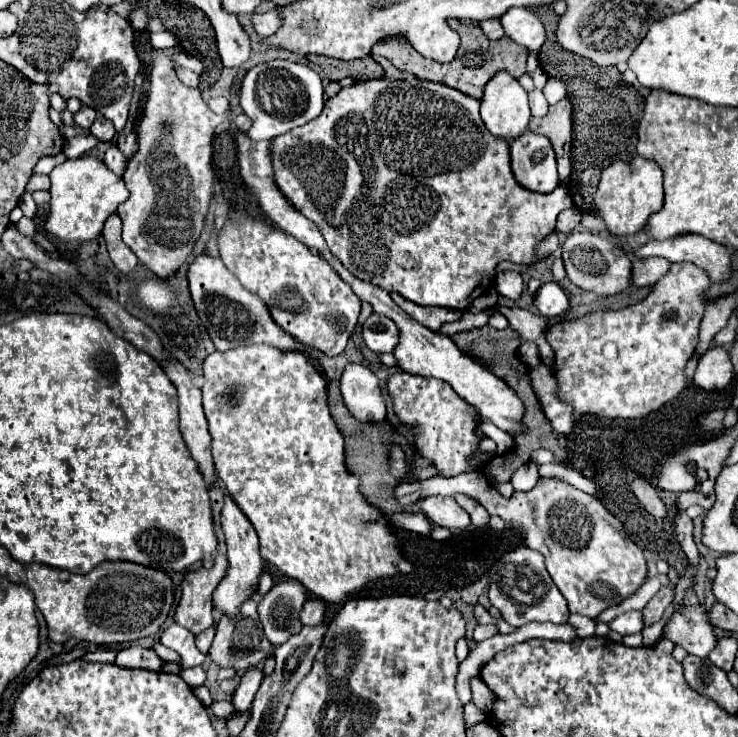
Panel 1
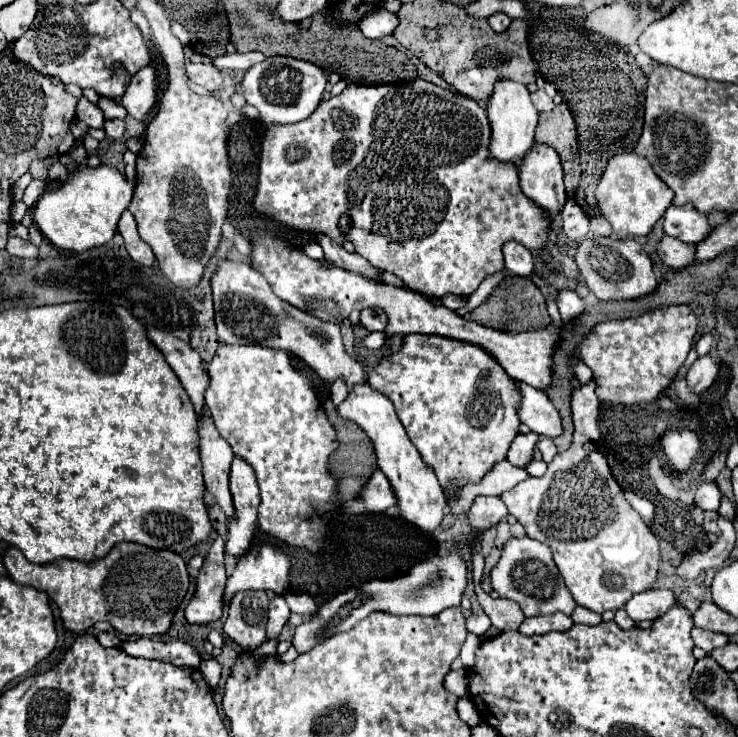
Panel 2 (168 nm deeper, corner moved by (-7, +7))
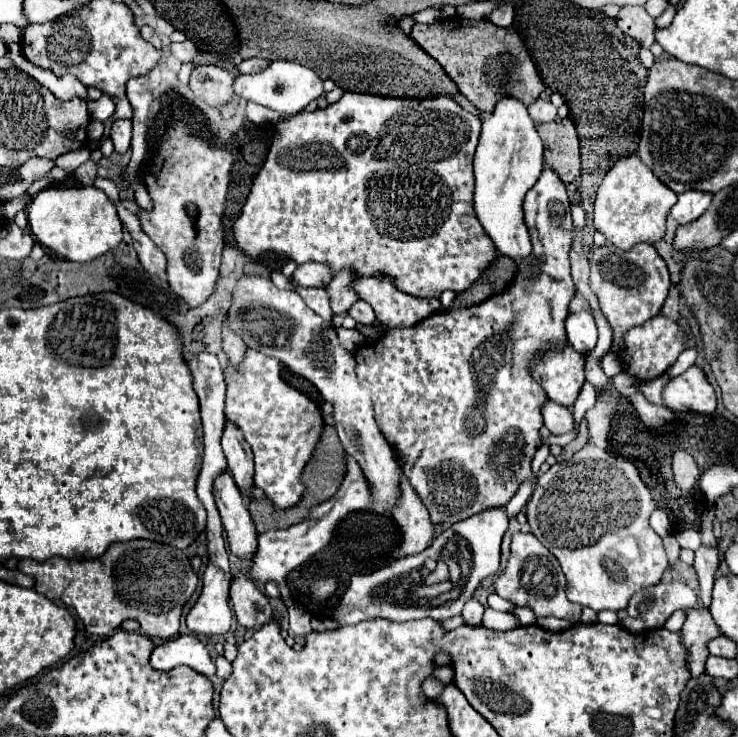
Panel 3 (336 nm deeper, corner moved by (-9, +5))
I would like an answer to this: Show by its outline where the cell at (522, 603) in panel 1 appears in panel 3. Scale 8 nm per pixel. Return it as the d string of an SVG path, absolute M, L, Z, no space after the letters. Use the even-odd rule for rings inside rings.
M516 532L512 538L512 554L506 564L506 570L494 582L496 594L514 602L516 606L532 608L536 616L556 616L572 624L578 624L582 616L582 608L566 598L564 584L566 580L554 554L550 554L550 550L546 550L532 532L528 534Z

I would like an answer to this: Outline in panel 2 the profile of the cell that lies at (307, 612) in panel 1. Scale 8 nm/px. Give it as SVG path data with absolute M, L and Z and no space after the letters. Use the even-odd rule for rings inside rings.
M286 592L284 594L288 606L292 612L298 612L298 614L314 614L318 610L316 602L312 596L308 594L294 594L294 592Z

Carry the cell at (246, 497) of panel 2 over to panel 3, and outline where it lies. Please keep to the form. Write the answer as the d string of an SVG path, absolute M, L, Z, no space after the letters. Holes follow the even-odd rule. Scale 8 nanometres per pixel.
M226 420L226 428L222 434L222 448L228 458L228 470L232 472L234 482L238 484L240 492L246 498L254 496L254 462L252 462L252 448L244 440L244 434L240 434L240 428L236 428L232 422Z

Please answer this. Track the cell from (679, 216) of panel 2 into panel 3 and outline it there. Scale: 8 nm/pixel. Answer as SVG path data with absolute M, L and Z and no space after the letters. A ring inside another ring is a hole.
M686 190L684 194L678 194L678 202L672 206L672 216L678 224L690 224L710 206L710 202L712 194Z

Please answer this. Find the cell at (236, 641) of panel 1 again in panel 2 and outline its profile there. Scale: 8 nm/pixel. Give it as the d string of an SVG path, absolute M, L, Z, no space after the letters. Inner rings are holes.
M238 592L228 608L222 634L242 650L256 650L266 642L268 598L266 592Z

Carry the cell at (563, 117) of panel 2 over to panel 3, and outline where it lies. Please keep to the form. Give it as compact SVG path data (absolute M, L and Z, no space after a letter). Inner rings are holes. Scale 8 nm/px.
M556 118L548 124L536 124L544 142L544 162L564 182L570 202L578 204L580 186L580 146L578 134L570 118Z

